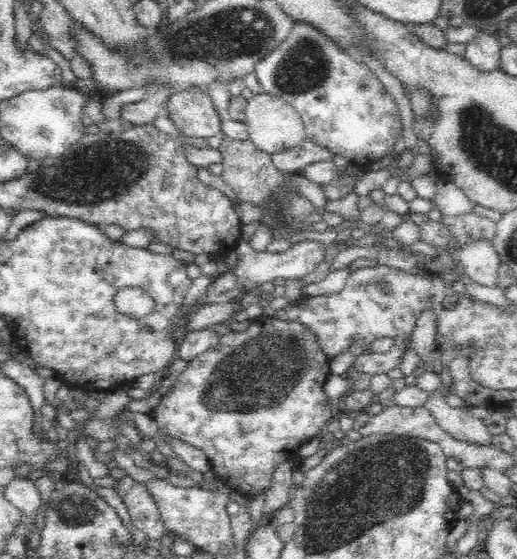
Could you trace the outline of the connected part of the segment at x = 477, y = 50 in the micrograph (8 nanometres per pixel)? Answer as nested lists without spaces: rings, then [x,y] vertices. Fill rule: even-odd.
[[[480,32],[466,44],[463,58],[482,73],[499,69],[501,46],[499,38]]]

